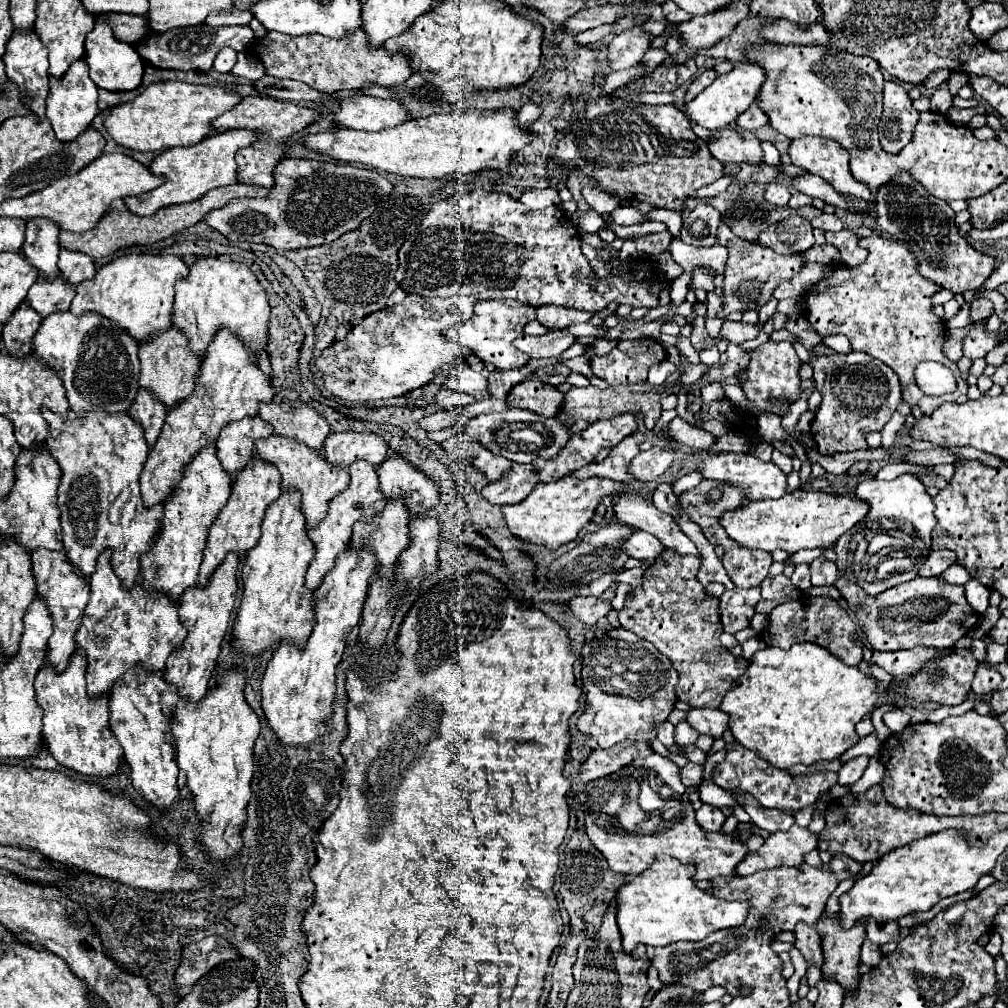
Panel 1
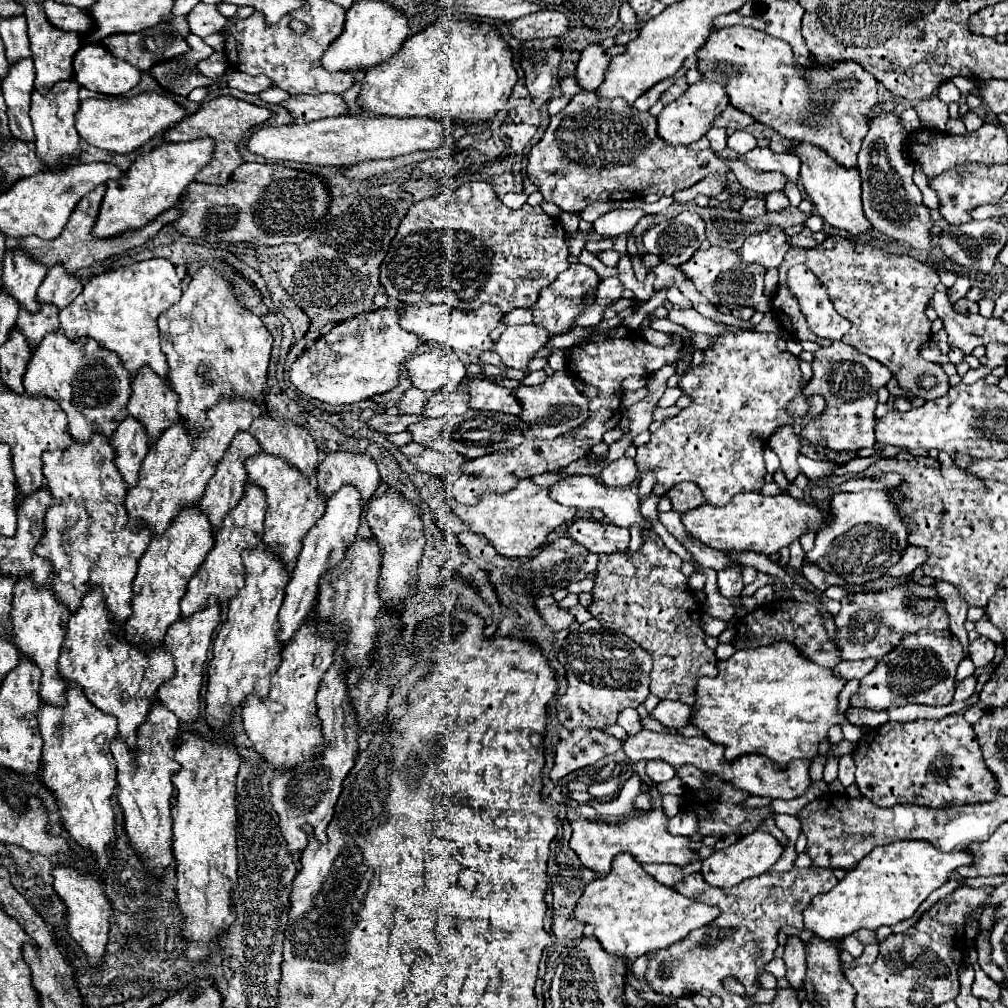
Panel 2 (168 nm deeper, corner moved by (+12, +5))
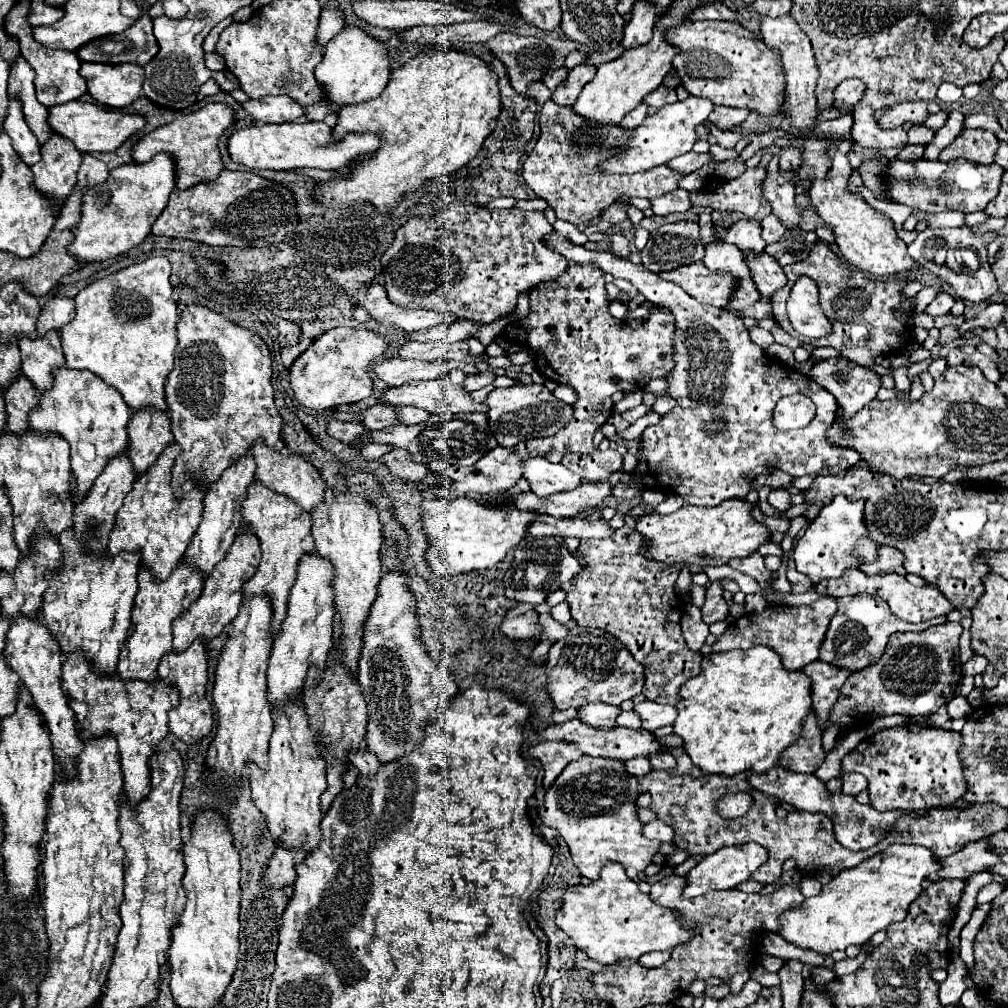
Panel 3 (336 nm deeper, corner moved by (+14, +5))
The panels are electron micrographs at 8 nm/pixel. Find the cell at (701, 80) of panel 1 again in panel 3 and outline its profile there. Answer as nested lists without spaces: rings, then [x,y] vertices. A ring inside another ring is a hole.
[[[659,86],[649,96],[645,96],[645,104],[647,106],[655,106],[655,108],[663,108],[665,104],[671,104],[675,100],[677,100],[675,90],[673,88],[667,88],[667,86]]]

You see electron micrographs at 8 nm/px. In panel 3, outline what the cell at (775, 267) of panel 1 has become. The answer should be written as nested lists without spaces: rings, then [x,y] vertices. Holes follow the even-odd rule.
[[[693,262],[677,270],[661,272],[661,276],[679,284],[695,300],[719,308],[725,308],[733,300],[733,294],[739,286],[739,280],[735,276],[713,272],[703,262]]]

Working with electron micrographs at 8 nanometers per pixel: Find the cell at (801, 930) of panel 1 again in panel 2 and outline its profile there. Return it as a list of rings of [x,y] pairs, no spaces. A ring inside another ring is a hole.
[[[789,936],[787,944],[785,944],[785,954],[783,954],[783,962],[787,966],[787,982],[791,984],[791,988],[801,990],[805,984],[805,944],[795,938]]]

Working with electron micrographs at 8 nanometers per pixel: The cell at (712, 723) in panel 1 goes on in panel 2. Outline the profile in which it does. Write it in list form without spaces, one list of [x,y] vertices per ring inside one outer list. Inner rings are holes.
[[[661,700],[651,712],[649,716],[655,718],[657,722],[661,722],[663,726],[667,728],[683,728],[687,726],[689,718],[691,718],[691,710],[693,706],[687,706],[687,704],[679,704],[679,702],[673,702],[673,700]]]

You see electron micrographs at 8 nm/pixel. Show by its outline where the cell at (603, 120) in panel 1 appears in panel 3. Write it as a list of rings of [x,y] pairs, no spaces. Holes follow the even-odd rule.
[[[547,100],[541,108],[541,136],[533,148],[533,152],[527,156],[525,164],[523,164],[523,180],[525,184],[543,200],[549,202],[549,206],[555,210],[557,218],[575,224],[577,228],[583,228],[591,218],[597,218],[599,212],[607,206],[611,206],[619,196],[643,196],[643,198],[659,198],[665,196],[667,192],[679,188],[679,180],[683,178],[681,172],[673,172],[673,168],[669,168],[667,164],[645,170],[645,172],[637,172],[637,174],[609,174],[601,170],[601,164],[605,160],[609,160],[615,154],[621,154],[621,150],[625,150],[627,142],[631,140],[631,132],[629,128],[623,128],[619,124],[587,124],[589,120],[585,116],[579,116],[571,106],[559,106],[553,100]]]

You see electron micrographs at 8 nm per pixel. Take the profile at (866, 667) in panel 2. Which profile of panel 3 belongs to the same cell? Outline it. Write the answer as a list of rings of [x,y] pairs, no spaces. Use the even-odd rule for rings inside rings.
[[[817,662],[817,664],[809,664],[803,672],[813,682],[813,710],[817,716],[819,730],[823,730],[825,724],[829,722],[829,712],[839,698],[841,686],[851,676],[851,670],[827,662]]]

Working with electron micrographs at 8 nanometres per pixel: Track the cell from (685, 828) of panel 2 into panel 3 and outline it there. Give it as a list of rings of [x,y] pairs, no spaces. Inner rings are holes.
[[[653,820],[653,822],[645,824],[643,832],[649,840],[659,840],[659,842],[673,842],[673,838],[675,838],[673,836],[675,830],[671,826],[667,826],[663,820]]]

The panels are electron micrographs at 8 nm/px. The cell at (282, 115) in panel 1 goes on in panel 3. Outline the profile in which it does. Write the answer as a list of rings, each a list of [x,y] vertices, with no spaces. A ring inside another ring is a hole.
[[[209,102],[197,112],[175,118],[171,124],[159,126],[157,130],[145,134],[139,144],[133,148],[135,162],[149,162],[157,152],[169,152],[177,160],[177,188],[185,190],[203,180],[215,180],[223,170],[223,160],[219,154],[219,138],[231,126],[235,126],[237,118],[231,106],[221,102]]]

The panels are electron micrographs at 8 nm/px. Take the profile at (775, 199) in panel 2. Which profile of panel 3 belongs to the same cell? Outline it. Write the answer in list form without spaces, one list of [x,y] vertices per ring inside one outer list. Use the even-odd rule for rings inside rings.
[[[775,214],[765,216],[765,218],[761,220],[761,228],[763,228],[763,240],[765,240],[767,244],[777,242],[777,240],[787,232],[787,228],[783,226],[783,222],[777,220]]]

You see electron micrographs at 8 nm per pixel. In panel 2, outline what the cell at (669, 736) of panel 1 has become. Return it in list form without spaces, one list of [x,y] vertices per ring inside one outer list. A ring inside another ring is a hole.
[[[623,708],[623,712],[619,712],[619,720],[617,720],[619,726],[625,728],[627,734],[637,734],[641,732],[641,724],[639,724],[639,714],[635,708]]]

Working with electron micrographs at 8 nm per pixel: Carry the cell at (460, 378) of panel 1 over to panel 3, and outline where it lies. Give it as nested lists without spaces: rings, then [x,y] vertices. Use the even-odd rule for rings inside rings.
[[[387,358],[373,366],[373,372],[385,380],[389,386],[403,386],[419,380],[435,380],[449,370],[449,364],[425,362],[425,360],[405,360],[405,358]]]

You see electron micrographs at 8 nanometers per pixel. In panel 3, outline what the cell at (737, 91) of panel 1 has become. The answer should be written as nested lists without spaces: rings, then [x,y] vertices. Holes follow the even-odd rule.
[[[687,96],[685,100],[677,100],[673,104],[663,106],[657,114],[647,116],[643,124],[635,128],[635,132],[631,134],[631,142],[627,144],[629,152],[609,158],[605,164],[601,164],[601,168],[613,174],[633,174],[633,172],[649,170],[659,164],[667,164],[671,158],[681,156],[693,148],[697,140],[695,128],[709,118],[713,108],[715,106],[709,98],[699,98],[699,96]]]

